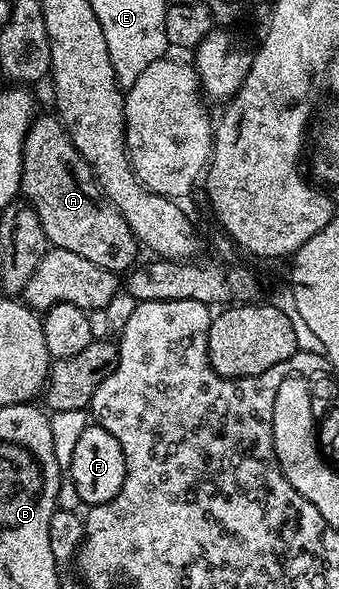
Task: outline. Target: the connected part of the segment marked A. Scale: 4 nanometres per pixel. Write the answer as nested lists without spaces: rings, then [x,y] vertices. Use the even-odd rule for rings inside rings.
[[[40,113],[36,117],[35,121],[31,123],[29,129],[27,129],[27,135],[25,136],[25,144],[23,145],[23,167],[21,168],[21,194],[32,209],[35,210],[37,214],[37,219],[41,222],[41,228],[44,229],[45,236],[47,237],[48,243],[54,248],[65,248],[65,252],[77,252],[77,256],[85,256],[85,260],[91,261],[93,264],[97,264],[101,268],[106,270],[114,270],[116,272],[127,272],[136,265],[139,250],[141,251],[141,243],[135,238],[135,233],[129,228],[129,224],[121,216],[121,212],[116,206],[111,205],[108,198],[103,195],[103,189],[99,186],[99,181],[95,178],[95,173],[91,171],[91,166],[83,159],[83,154],[79,149],[75,147],[75,144],[69,132],[63,123],[59,121],[58,117],[54,113],[43,114]]]

